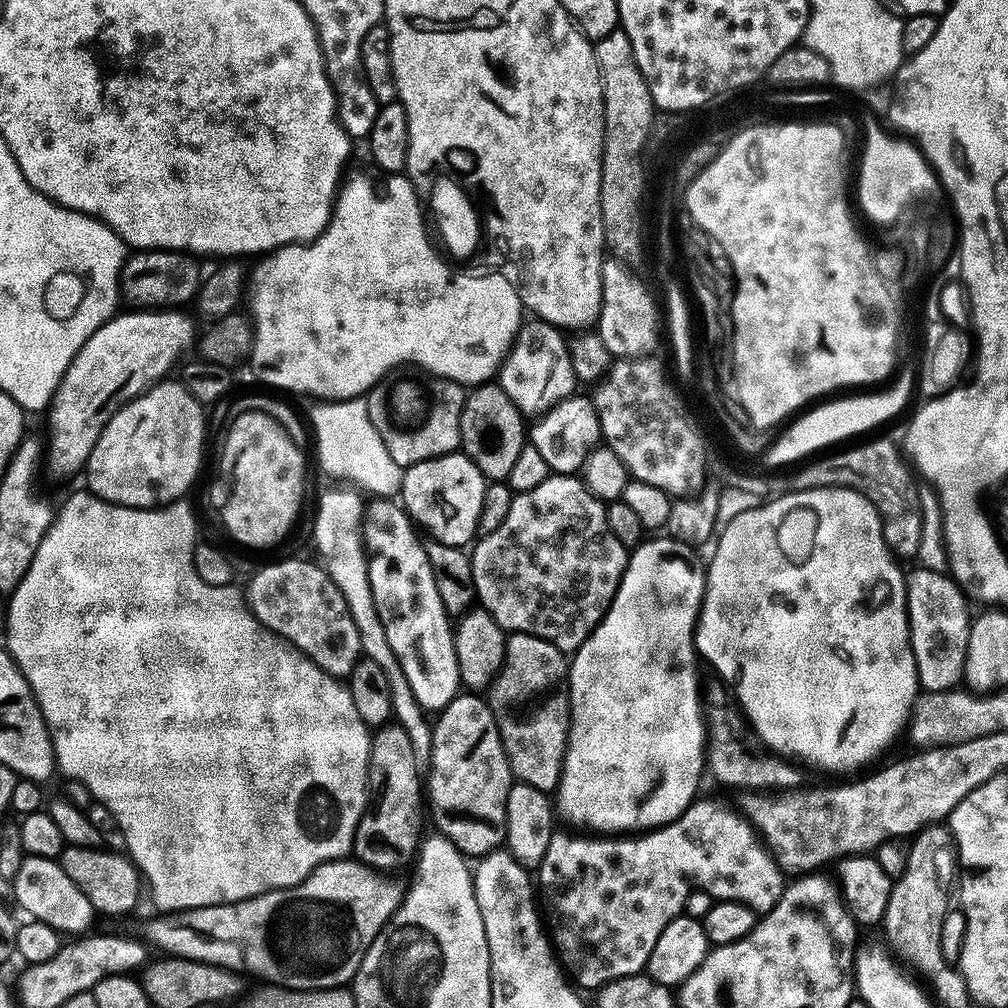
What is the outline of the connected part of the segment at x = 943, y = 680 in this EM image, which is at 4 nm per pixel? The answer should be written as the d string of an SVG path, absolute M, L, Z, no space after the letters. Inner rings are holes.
M916 566L913 572L907 573L904 593L908 603L908 629L920 688L925 692L955 689L964 678L970 626L974 619L973 613L968 613L969 597L965 589L951 575Z

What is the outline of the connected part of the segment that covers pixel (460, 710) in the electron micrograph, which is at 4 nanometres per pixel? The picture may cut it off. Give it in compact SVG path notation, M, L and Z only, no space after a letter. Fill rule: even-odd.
M457 694L432 724L432 767L426 773L426 790L432 794L439 833L468 858L497 851L505 843L506 798L513 783L487 699L480 694Z

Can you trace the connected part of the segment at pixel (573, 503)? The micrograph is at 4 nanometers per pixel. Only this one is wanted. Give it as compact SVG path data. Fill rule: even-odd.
M550 474L546 478L546 482L540 483L539 486L534 486L534 490L517 492L513 495L510 502L510 510L506 514L505 520L502 521L502 526L498 526L498 530L494 530L494 534L480 536L475 541L470 555L472 557L476 600L479 607L485 608L494 618L494 622L498 622L498 626L504 629L505 633L521 632L522 634L537 636L554 646L558 646L560 652L572 654L588 641L588 636L600 625L602 618L608 613L608 608L614 602L618 586L628 568L630 552L627 547L624 547L622 542L618 542L618 538L614 538L614 534L610 534L610 526L606 526L605 501L600 500L594 494L590 494L590 490L584 485L584 481L579 475Z

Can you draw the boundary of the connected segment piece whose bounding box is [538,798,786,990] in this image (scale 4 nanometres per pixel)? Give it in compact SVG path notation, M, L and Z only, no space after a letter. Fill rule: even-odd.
M697 798L693 800L692 805L679 818L672 820L669 824L663 824L660 828L645 831L643 834L628 834L623 838L601 838L596 834L584 835L588 836L571 836L570 833L564 832L564 830L557 830L550 838L550 846L546 849L546 858L542 858L538 869L538 875L540 875L540 880L538 876L538 888L542 893L542 904L546 909L546 924L550 929L550 939L554 945L554 951L565 973L581 989L592 988L591 990L598 990L604 984L611 983L612 980L643 973L647 969L648 959L654 950L654 942L658 942L662 930L666 930L668 923L671 920L675 920L677 916L685 911L684 904L687 902L688 895L693 892L693 889L708 892L712 896L713 901L736 900L740 904L750 906L756 913L763 914L769 912L780 901L786 887L785 873L780 865L777 864L775 855L773 855L768 844L762 839L760 832L753 827L752 821L748 816L741 814L739 811L736 813L730 805L723 804L720 800Z

